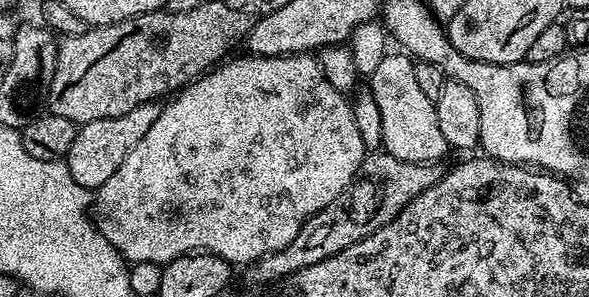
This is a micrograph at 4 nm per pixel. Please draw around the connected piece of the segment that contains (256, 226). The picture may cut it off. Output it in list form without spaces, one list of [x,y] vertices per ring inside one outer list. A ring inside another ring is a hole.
[[[244,55],[234,61],[225,59],[207,73],[189,82],[172,98],[168,106],[162,108],[159,119],[151,123],[147,135],[127,151],[127,159],[119,163],[119,168],[107,183],[95,193],[95,224],[103,239],[119,251],[129,263],[155,263],[164,267],[168,261],[188,253],[213,253],[221,257],[230,266],[248,267],[254,261],[269,253],[287,247],[295,239],[309,217],[316,215],[321,208],[327,207],[339,194],[355,180],[360,165],[367,156],[363,135],[359,135],[359,126],[355,124],[355,115],[350,98],[344,97],[329,82],[327,74],[313,55],[294,55],[292,57],[254,57]]]

